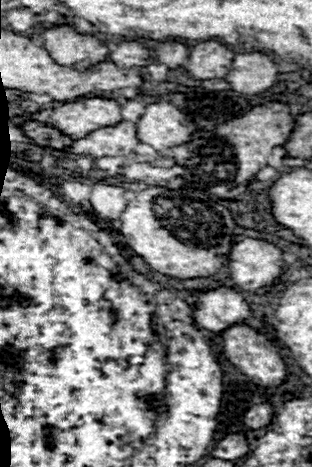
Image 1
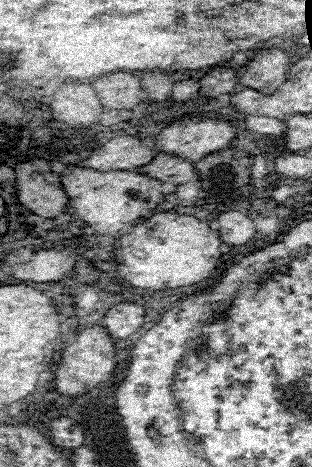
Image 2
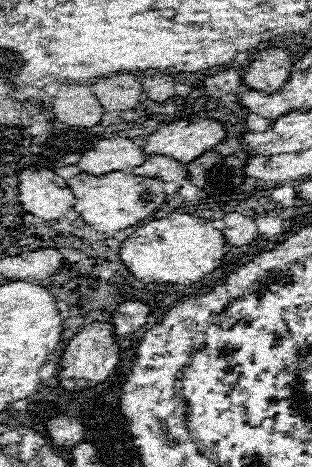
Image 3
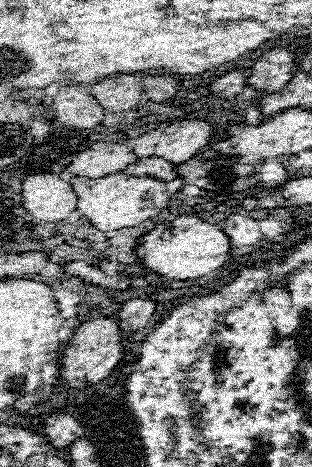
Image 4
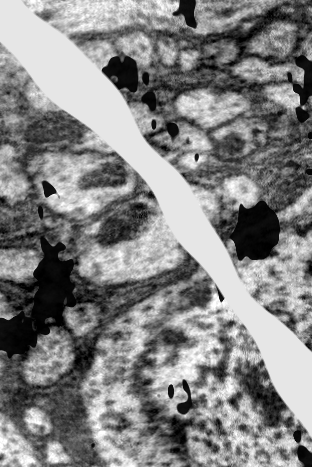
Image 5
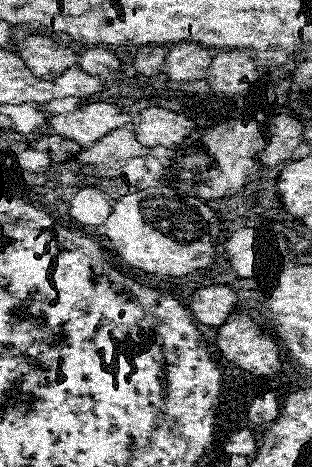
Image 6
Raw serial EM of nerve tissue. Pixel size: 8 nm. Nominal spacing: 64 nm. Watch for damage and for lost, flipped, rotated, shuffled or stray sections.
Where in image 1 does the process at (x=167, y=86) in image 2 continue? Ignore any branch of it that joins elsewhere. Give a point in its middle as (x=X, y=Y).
(x=173, y=55)

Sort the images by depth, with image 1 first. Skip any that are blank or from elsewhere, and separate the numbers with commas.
1, 6, 5, 2, 3, 4

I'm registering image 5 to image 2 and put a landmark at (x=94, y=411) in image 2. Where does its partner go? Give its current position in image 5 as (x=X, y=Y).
(x=62, y=400)

